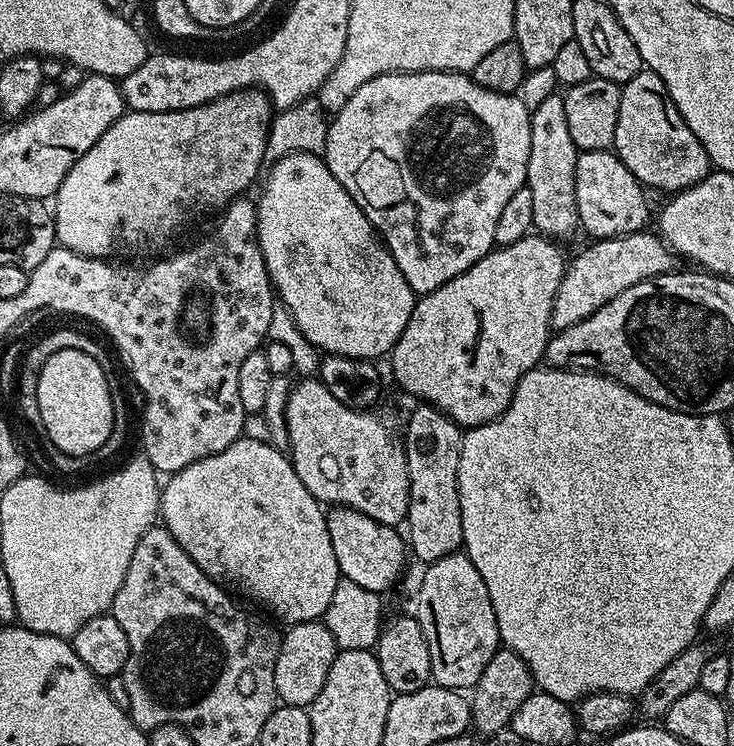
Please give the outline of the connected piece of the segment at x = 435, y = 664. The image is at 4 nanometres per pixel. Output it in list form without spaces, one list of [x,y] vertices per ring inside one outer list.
[[[463,550],[451,552],[446,558],[427,565],[423,571],[414,615],[422,626],[422,634],[426,634],[426,646],[430,646],[432,680],[444,688],[471,690],[476,687],[478,678],[482,678],[482,670],[490,666],[490,658],[494,658],[502,646],[490,590],[486,590],[478,566],[470,562]]]

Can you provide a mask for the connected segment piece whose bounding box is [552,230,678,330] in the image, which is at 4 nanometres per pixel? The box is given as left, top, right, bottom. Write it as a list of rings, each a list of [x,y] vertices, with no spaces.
[[[652,230],[629,236],[612,236],[609,240],[597,239],[589,248],[582,249],[564,269],[564,277],[554,298],[553,329],[569,328],[574,326],[574,322],[582,322],[582,318],[590,318],[594,310],[606,306],[610,298],[618,298],[622,290],[630,290],[630,286],[646,278],[677,271],[676,263],[676,253]]]

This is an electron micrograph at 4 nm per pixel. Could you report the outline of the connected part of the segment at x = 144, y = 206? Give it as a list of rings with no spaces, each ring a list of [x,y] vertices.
[[[243,88],[241,92],[231,92],[217,100],[206,102],[202,106],[194,106],[186,110],[170,110],[169,112],[125,111],[124,115],[112,123],[110,130],[106,130],[106,134],[102,134],[102,138],[98,138],[98,142],[94,142],[94,146],[90,146],[90,150],[86,150],[86,154],[82,154],[82,158],[78,158],[78,162],[74,162],[74,166],[70,166],[66,178],[62,178],[62,182],[58,186],[54,197],[54,215],[59,247],[74,250],[80,256],[112,258],[115,252],[136,252],[139,248],[146,247],[147,244],[160,244],[163,240],[170,239],[180,228],[180,212],[212,212],[215,208],[227,209],[233,200],[243,197],[247,193],[244,191],[255,182],[260,167],[262,167],[261,172],[265,167],[264,160],[266,161],[268,151],[268,130],[272,127],[273,115],[274,105],[272,101],[259,88]]]

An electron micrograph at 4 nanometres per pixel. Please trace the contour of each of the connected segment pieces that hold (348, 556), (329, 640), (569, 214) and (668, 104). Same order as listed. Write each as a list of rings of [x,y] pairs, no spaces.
[[[332,506],[327,509],[326,515],[330,543],[334,545],[334,558],[338,558],[341,577],[379,594],[384,594],[387,588],[394,587],[396,579],[404,572],[404,563],[410,560],[405,537],[401,533],[399,536],[396,528],[374,522],[374,518],[353,508]]]
[[[320,620],[293,624],[287,631],[281,635],[278,658],[274,662],[276,698],[280,704],[307,708],[314,698],[318,698],[338,649],[333,634]]]
[[[563,95],[546,98],[542,106],[531,109],[530,162],[526,187],[534,197],[533,229],[549,238],[572,236],[580,228],[576,205],[576,158],[578,149],[566,123],[566,106]]]
[[[647,70],[640,71],[621,87],[618,126],[614,130],[612,148],[616,157],[630,170],[630,174],[634,174],[634,178],[648,190],[657,188],[660,192],[675,194],[684,188],[702,182],[702,178],[706,178],[710,171],[710,161],[702,142],[698,142],[698,138],[694,138],[694,130],[690,130],[690,126],[686,126],[682,114],[678,114],[678,106],[674,106],[662,78],[658,78],[658,74]]]

